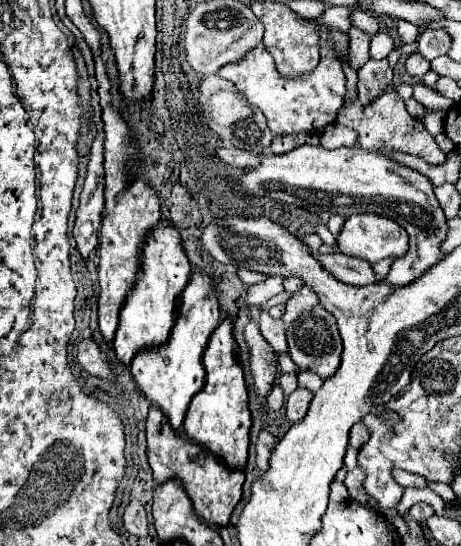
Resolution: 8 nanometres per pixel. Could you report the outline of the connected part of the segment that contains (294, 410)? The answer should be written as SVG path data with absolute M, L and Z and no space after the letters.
M298 387L286 401L286 417L292 423L298 423L306 415L310 401L312 401L312 391L308 391L304 387Z

